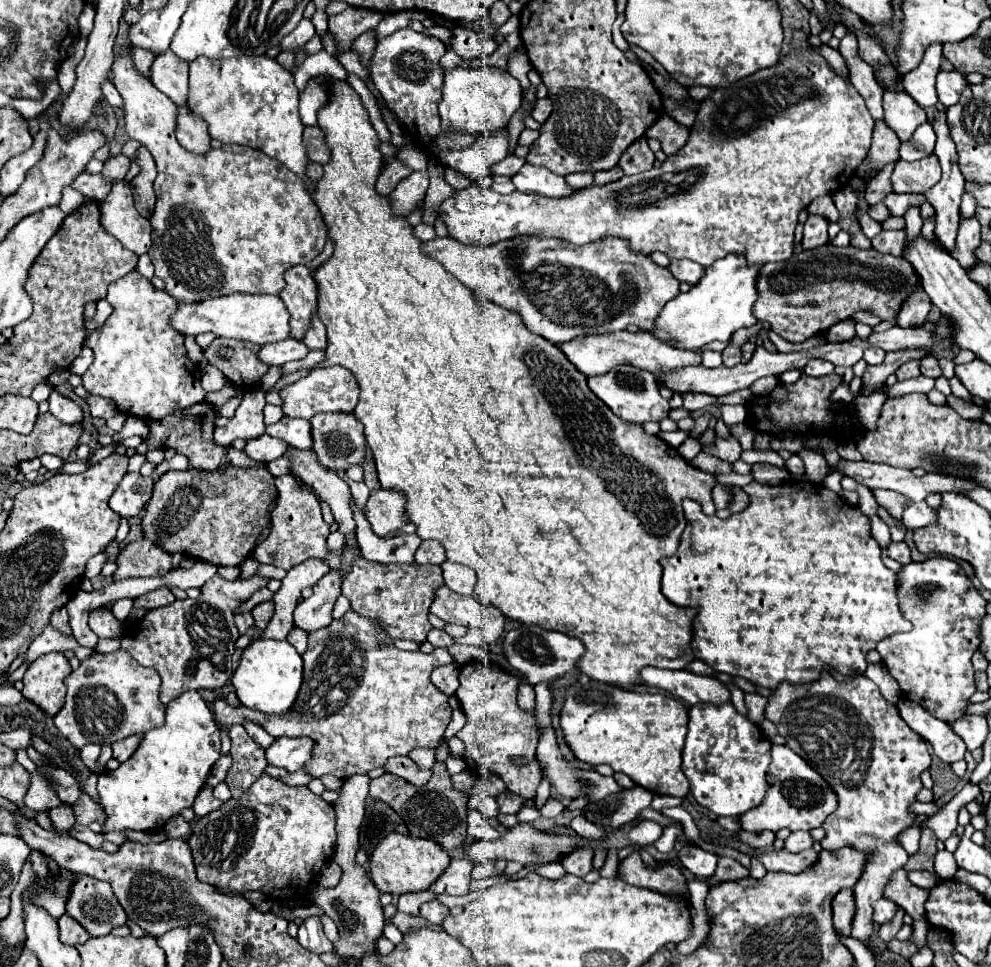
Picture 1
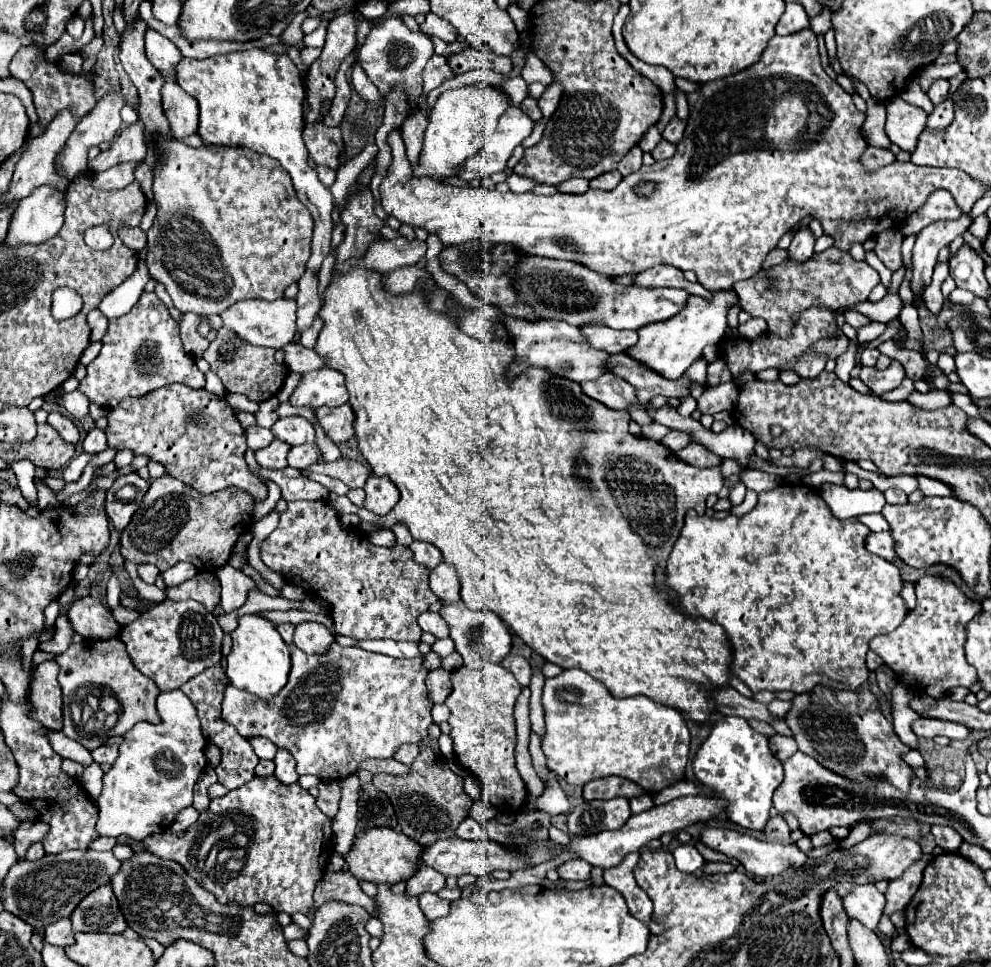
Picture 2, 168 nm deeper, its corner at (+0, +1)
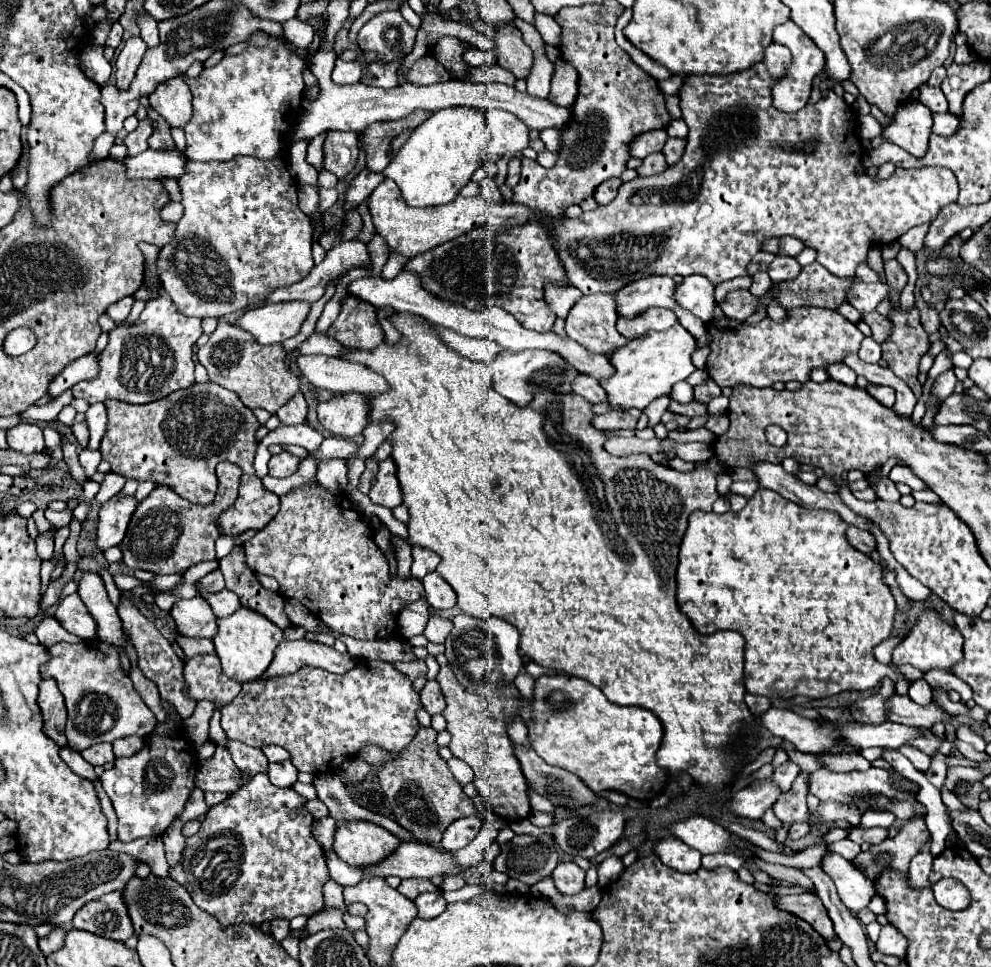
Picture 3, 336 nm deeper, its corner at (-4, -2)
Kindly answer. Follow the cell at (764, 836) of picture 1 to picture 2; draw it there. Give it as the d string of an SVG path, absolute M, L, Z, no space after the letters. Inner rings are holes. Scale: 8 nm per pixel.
M777 815L777 817L771 817L771 819L769 819L769 823L765 825L765 829L763 829L761 833L763 833L763 837L773 839L773 841L789 841L791 829L787 827L785 819Z

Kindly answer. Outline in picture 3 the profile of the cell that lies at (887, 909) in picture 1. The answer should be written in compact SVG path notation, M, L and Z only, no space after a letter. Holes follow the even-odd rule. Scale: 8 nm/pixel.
M829 850L821 860L821 868L829 878L833 878L841 902L853 914L857 914L861 908L867 908L869 900L877 894L873 880L861 876L861 872L837 852Z

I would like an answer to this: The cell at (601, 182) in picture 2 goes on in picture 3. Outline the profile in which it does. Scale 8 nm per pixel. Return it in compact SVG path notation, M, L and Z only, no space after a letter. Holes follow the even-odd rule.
M609 178L601 186L597 186L593 198L597 200L597 204L609 204L611 198L617 194L619 186L621 186L621 178Z

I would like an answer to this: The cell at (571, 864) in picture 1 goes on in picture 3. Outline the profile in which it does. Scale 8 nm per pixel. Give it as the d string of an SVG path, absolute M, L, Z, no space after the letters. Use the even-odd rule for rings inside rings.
M561 862L551 874L561 894L577 894L585 886L585 872L573 862Z

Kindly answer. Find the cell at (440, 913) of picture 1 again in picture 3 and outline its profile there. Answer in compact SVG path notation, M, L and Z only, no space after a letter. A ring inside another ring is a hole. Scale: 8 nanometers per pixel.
M439 890L419 894L413 902L415 902L417 910L419 910L419 918L435 918L447 906L447 902L445 902L445 898L443 898L443 894Z

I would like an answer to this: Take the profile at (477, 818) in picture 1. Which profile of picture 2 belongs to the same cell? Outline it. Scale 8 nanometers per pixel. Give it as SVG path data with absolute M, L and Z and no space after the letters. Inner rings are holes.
M467 817L455 831L457 837L461 839L473 839L473 841L481 841L481 839L487 839L485 835L485 829L481 823L477 823L473 817Z

